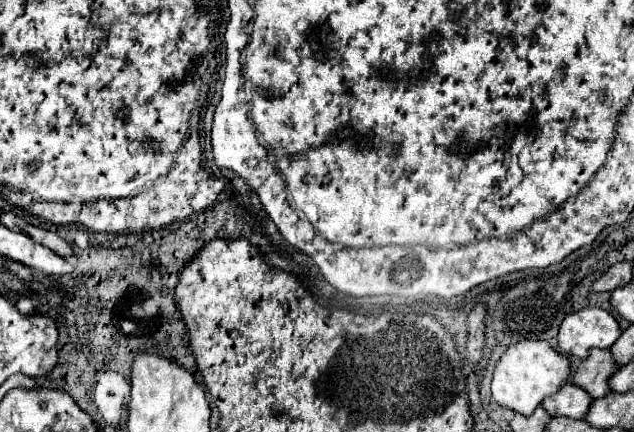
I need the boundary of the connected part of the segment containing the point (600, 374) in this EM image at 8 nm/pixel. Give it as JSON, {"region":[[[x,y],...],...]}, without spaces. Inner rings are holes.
{"region":[[[592,349],[592,353],[576,369],[574,381],[596,399],[610,391],[608,379],[616,369],[618,369],[618,363],[614,361],[610,351]]]}

